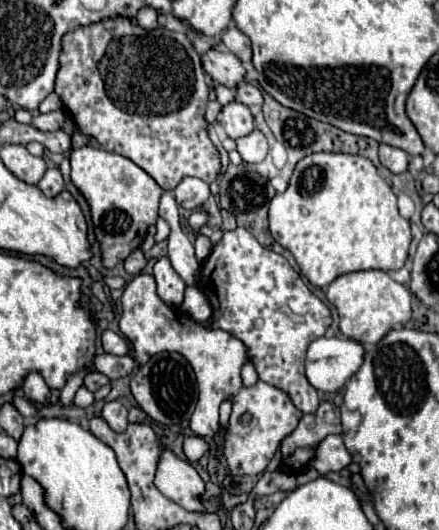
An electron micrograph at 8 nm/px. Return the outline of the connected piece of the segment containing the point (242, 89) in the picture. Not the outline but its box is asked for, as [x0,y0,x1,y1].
[237,82,263,106]

